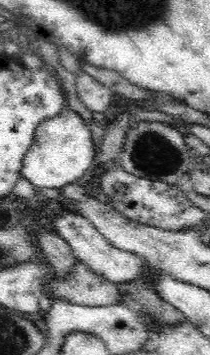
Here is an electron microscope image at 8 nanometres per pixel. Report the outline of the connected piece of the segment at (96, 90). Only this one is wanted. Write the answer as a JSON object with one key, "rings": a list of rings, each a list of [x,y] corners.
{"rings":[[[86,72],[76,73],[77,92],[82,103],[91,112],[105,112],[112,101],[113,92],[102,82]]]}

